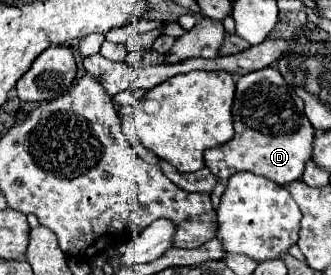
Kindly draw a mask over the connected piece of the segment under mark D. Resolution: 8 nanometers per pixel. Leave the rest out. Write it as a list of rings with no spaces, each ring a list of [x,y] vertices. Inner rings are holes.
[[[265,67],[237,79],[233,125],[235,135],[229,143],[205,151],[205,165],[211,173],[227,181],[239,171],[251,171],[273,179],[279,185],[289,185],[301,179],[307,159],[311,159],[315,129],[303,113],[301,97],[295,95],[277,69]]]

